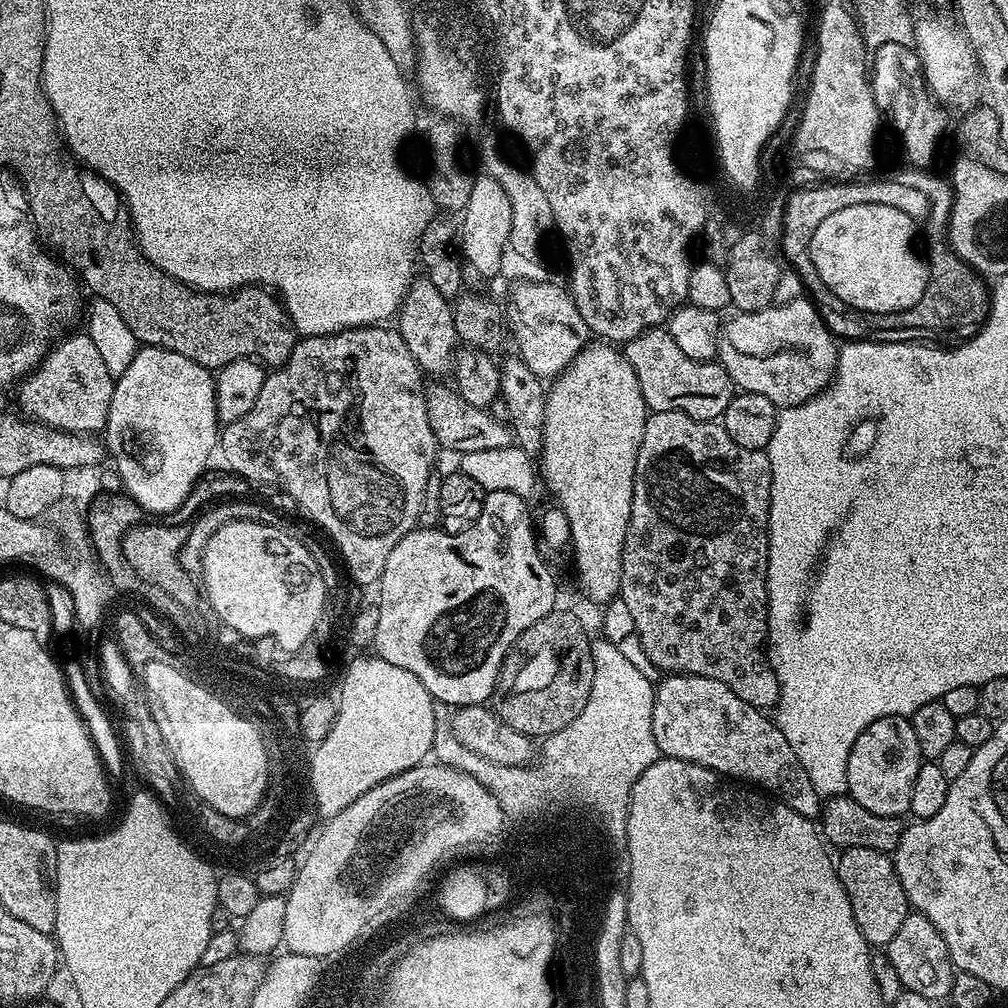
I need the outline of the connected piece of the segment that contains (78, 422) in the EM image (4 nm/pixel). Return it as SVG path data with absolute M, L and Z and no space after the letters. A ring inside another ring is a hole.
M87 334L57 339L33 372L18 385L19 411L25 417L48 424L63 432L103 433L110 414L110 398L114 398L116 381L106 370L106 362L98 354Z

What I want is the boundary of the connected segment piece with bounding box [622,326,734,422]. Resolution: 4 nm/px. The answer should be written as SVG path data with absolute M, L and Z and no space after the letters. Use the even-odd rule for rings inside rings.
M660 326L648 328L623 345L624 357L634 366L642 398L652 412L681 412L695 420L719 421L732 401L734 385L724 367L712 360L686 358L674 338Z

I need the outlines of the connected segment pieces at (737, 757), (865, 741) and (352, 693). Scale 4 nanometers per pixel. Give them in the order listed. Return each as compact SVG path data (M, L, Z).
M668 674L663 679L655 685L652 711L654 742L661 757L694 762L719 772L721 777L747 782L774 794L775 799L807 820L815 821L819 817L822 798L814 790L806 770L802 770L798 754L794 754L790 742L786 742L786 734L782 734L771 715L750 706L750 702L742 702L730 686L714 678Z
M887 716L878 718L878 722L870 722L862 734L858 734L858 742L850 750L850 758L846 762L847 795L858 802L858 806L866 806L870 814L875 816L903 817L910 806L910 790L914 790L914 778L918 778L918 770L922 763L918 734L914 734L911 719L906 716Z
M361 654L358 659L350 660L350 670L346 670L346 678L340 683L339 690L340 699L332 716L332 725L318 750L315 750L308 772L311 780L315 780L315 811L325 821L342 814L342 810L346 810L350 802L362 798L366 790L425 763L435 742L434 701L426 686L422 686L410 670L402 670L402 666L394 666L394 662L386 662L375 654Z

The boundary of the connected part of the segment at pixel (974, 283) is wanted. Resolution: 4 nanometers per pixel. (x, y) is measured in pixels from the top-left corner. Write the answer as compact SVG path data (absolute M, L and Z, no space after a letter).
M947 247L936 248L932 257L927 257L928 281L926 290L914 306L910 306L904 312L867 312L851 308L842 298L836 296L836 329L832 335L841 341L849 340L873 340L879 344L886 342L931 342L936 346L956 346L961 342L967 342L981 331L984 321L988 319L990 307L990 288L983 276L972 268L964 260L960 259L955 252Z

